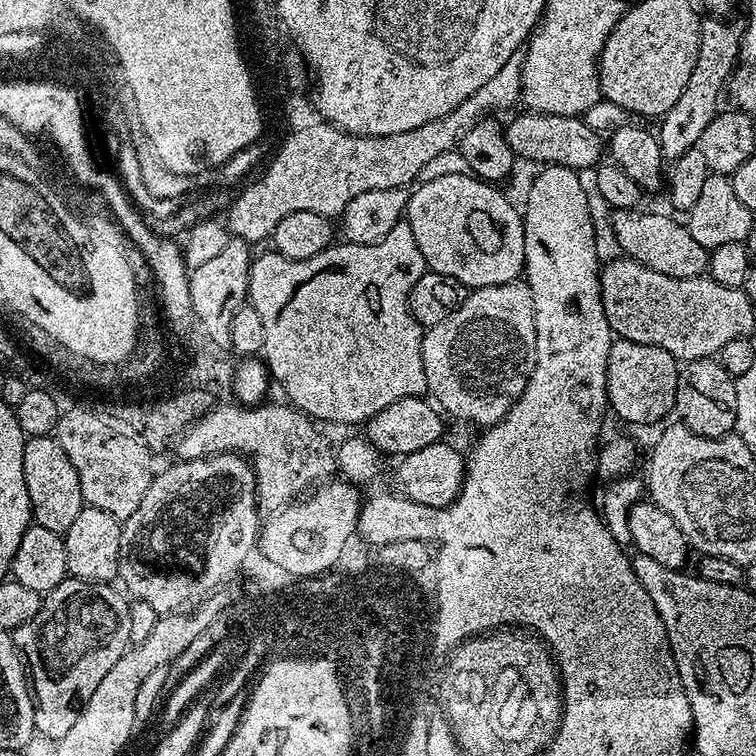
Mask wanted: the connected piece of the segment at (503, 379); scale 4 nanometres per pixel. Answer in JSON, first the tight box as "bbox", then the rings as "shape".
{"bbox":[422,279,536,426],"shape":[[[519,279],[502,286],[471,289],[458,310],[427,329],[423,337],[422,370],[426,370],[427,395],[445,413],[460,420],[479,426],[497,424],[516,405],[532,376],[536,331],[530,286]]]}

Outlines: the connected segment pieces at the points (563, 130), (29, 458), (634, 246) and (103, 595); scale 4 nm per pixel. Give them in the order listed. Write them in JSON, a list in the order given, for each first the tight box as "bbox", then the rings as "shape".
[{"bbox":[503,111,606,170],"shape":[[[527,111],[524,115],[516,116],[507,125],[503,125],[504,138],[513,157],[533,160],[536,166],[557,164],[577,170],[595,169],[601,163],[606,152],[606,144],[601,133],[593,132],[590,126],[579,116],[555,116],[545,112]]]},{"bbox":[22,435,86,534],"shape":[[[55,435],[29,436],[22,450],[22,474],[26,478],[26,494],[30,494],[32,519],[46,530],[67,534],[72,523],[86,505],[82,498],[82,486],[78,486],[78,473],[74,471],[66,450],[57,442]]]},{"bbox":[611,208,709,278],"shape":[[[618,208],[611,213],[614,238],[618,238],[621,253],[629,260],[637,260],[642,266],[650,266],[650,270],[658,270],[658,274],[666,274],[670,278],[694,278],[702,276],[708,270],[709,249],[698,246],[694,238],[690,238],[690,230],[683,223],[671,220],[660,212],[640,212],[636,208]]]},{"bbox":[10,578,132,741],"shape":[[[65,578],[52,592],[40,601],[38,614],[10,634],[12,643],[20,653],[30,677],[30,691],[34,706],[34,722],[39,735],[58,741],[78,722],[78,714],[84,703],[94,694],[98,682],[106,678],[106,673],[122,658],[132,644],[130,638],[129,597],[119,587],[111,588],[111,583]]]}]

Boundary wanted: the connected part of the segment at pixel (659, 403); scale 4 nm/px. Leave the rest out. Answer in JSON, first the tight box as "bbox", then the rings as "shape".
{"bbox":[606,339,678,424],"shape":[[[613,339],[606,362],[608,408],[628,424],[656,424],[663,416],[672,416],[678,390],[678,361],[662,346]]]}

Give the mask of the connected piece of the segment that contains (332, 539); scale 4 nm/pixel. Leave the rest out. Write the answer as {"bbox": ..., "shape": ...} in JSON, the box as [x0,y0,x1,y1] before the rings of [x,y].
{"bbox":[258,478,361,572],"shape":[[[332,478],[299,500],[293,500],[263,521],[258,533],[258,552],[267,563],[276,561],[293,572],[316,572],[337,561],[346,542],[357,535],[361,489],[343,479]]]}

